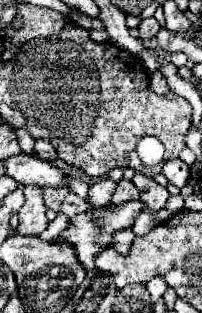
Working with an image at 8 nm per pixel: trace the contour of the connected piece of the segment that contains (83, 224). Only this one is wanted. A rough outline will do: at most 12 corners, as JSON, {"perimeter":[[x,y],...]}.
{"perimeter":[[138,199],[108,205],[96,219],[78,213],[54,241],[74,247],[86,271],[112,247],[116,231],[130,229],[144,209]]}

